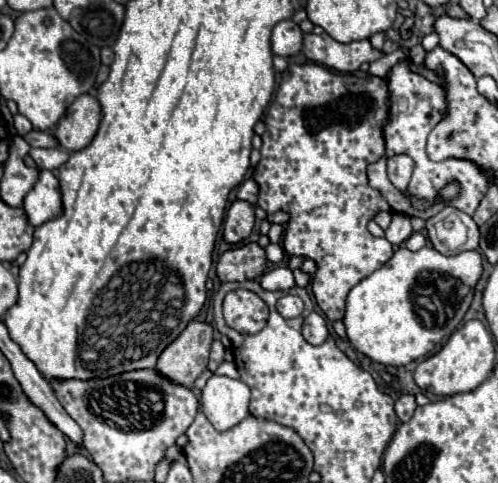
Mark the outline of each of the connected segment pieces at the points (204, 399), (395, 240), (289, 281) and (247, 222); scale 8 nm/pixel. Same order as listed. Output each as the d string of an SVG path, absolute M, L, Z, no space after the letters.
M212 375L202 389L200 403L214 429L226 431L248 415L250 389L240 379Z
M394 213L390 227L386 229L386 239L392 245L402 245L408 237L412 235L412 227L410 227L410 217L404 213Z
M274 267L270 271L266 271L262 277L260 277L260 283L264 289L270 289L270 291L288 291L296 285L294 281L294 275L288 267Z
M236 199L224 219L224 239L228 243L240 243L246 239L254 227L254 205Z

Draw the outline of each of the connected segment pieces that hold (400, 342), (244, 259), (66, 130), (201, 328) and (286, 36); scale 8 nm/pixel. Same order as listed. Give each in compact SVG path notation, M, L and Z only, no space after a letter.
M426 245L420 251L400 247L398 251L394 251L386 265L376 269L372 275L364 277L348 293L344 317L348 341L358 351L384 365L408 365L410 361L426 357L438 343L452 335L452 331L466 315L474 299L474 287L482 277L482 271L482 255L478 251L462 251L458 255L448 257L438 253L432 245Z
M246 243L228 249L220 255L216 273L224 281L248 281L258 279L266 269L266 253L258 243Z
M80 95L56 127L54 137L66 151L84 149L96 135L102 121L102 107L94 95Z
M190 321L188 327L162 351L156 369L186 387L192 387L194 379L208 365L208 351L214 341L214 329L208 323Z
M292 19L280 21L272 31L272 51L280 57L296 55L302 49L304 33Z

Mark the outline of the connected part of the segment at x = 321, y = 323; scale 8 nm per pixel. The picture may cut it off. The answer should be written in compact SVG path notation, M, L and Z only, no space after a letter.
M318 313L314 315L308 315L308 319L304 321L304 339L312 345L320 345L326 341L326 337L330 335L330 329L328 329L328 321L324 317L320 317Z

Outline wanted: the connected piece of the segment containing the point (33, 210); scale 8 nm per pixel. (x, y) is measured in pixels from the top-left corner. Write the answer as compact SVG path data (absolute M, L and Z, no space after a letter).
M42 169L40 179L32 187L32 191L26 195L24 205L28 221L32 225L42 225L50 219L56 219L62 215L62 193L60 183L52 175L52 171Z

